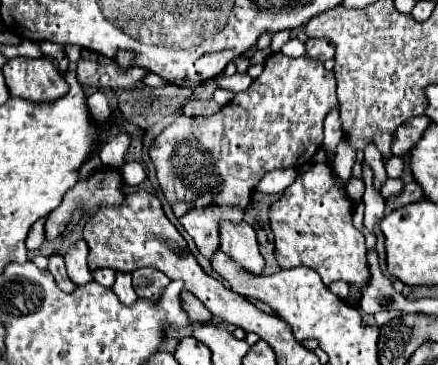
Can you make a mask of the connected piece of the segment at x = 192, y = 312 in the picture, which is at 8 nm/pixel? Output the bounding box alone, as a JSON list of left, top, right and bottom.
[181,290,211,324]

